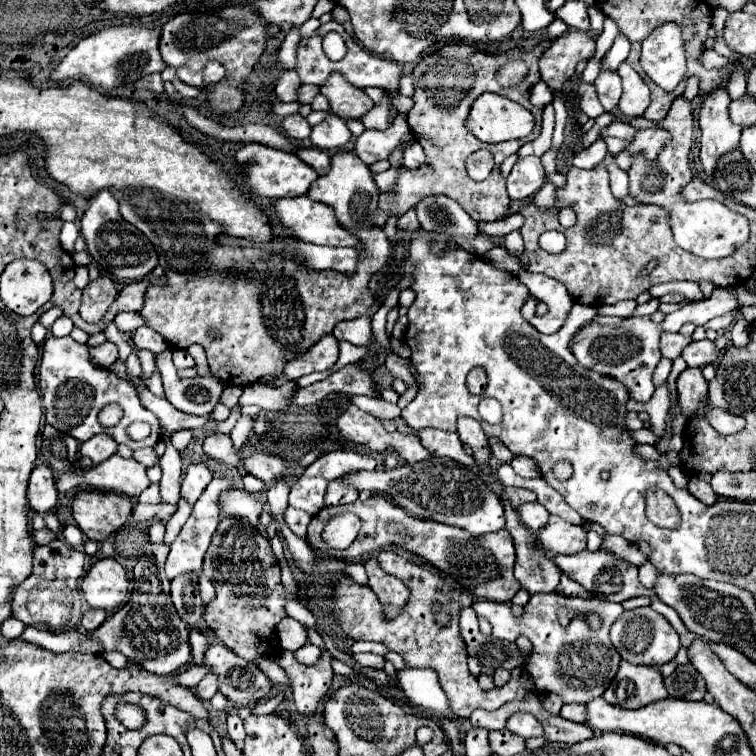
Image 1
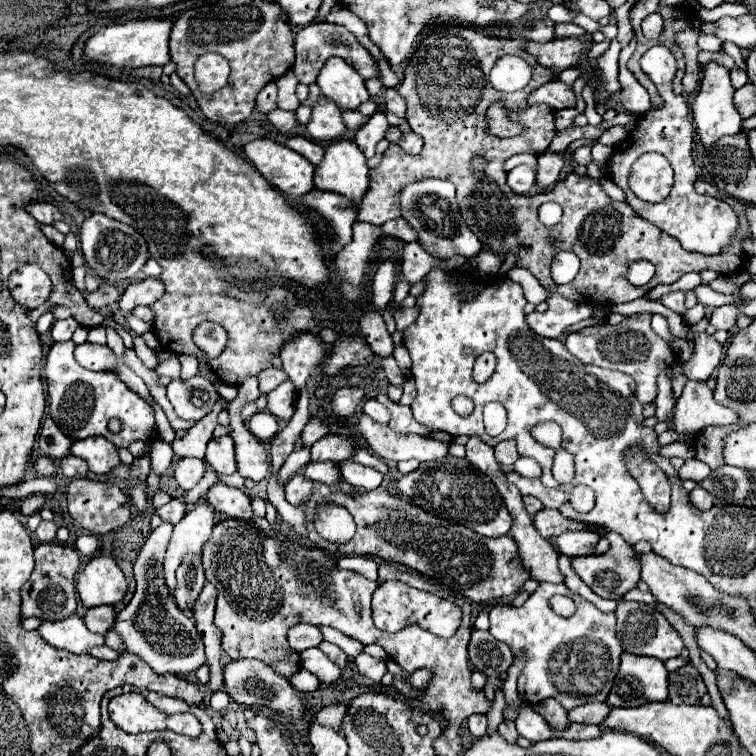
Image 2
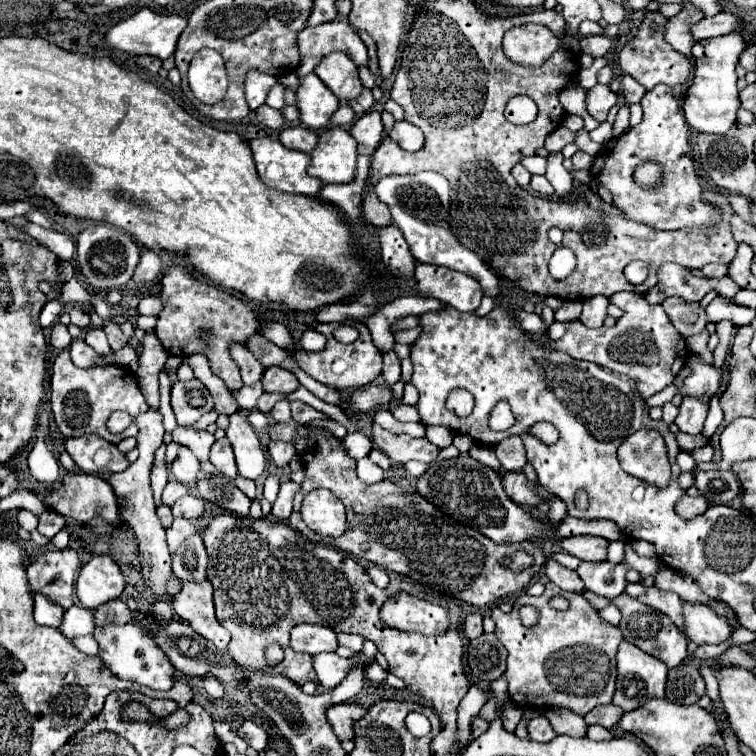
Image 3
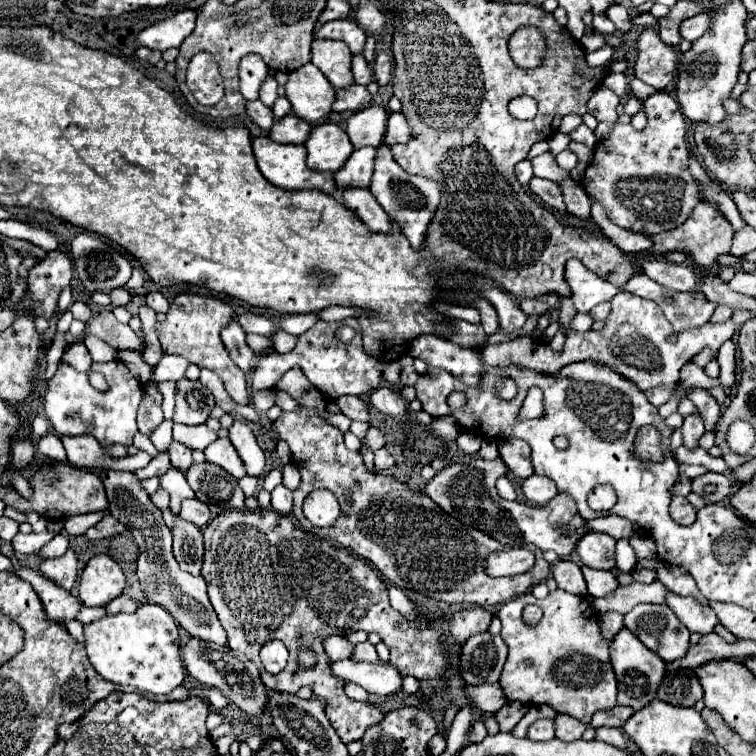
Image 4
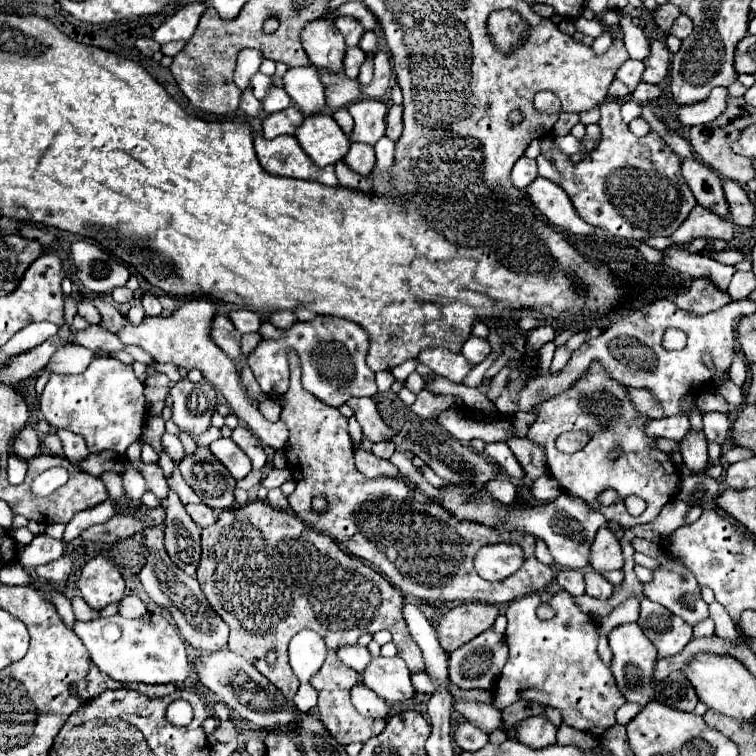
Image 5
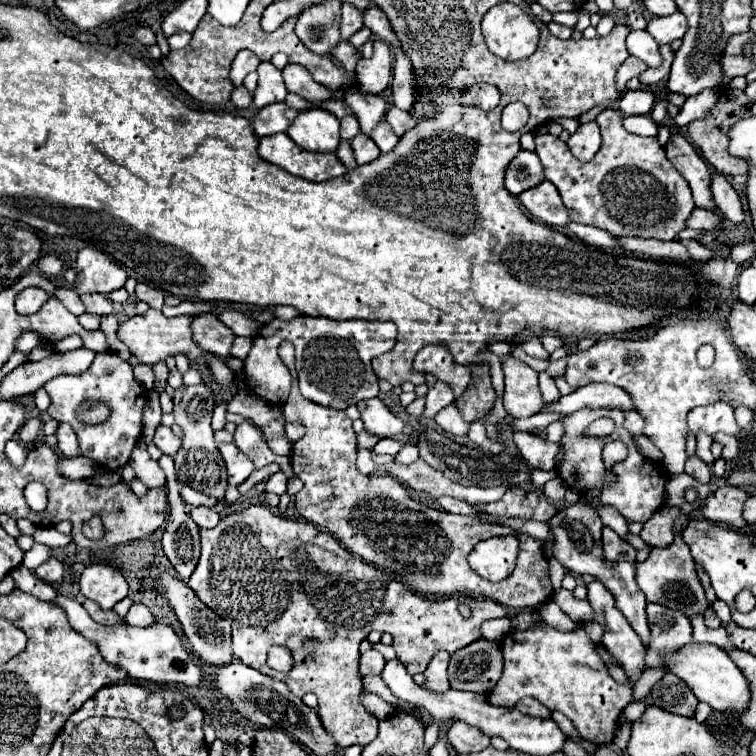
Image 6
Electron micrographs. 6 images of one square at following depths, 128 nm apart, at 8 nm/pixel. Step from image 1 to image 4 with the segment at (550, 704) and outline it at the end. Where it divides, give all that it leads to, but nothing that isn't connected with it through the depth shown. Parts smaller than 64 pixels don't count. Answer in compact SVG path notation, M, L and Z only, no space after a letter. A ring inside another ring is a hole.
M558 714L554 720L556 726L556 736L564 742L572 742L576 738L584 738L584 740L592 740L594 738L594 728L590 724L584 724L568 714Z

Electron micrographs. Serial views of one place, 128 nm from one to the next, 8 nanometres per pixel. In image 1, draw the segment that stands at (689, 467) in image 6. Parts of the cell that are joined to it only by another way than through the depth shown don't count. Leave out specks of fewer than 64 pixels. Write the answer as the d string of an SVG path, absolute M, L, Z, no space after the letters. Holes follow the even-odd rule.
M686 368L678 380L678 398L680 398L680 406L682 412L686 416L692 416L692 412L696 412L696 408L700 408L700 404L704 402L706 390L708 390L708 382L702 376L700 368ZM708 412L708 422L720 432L720 434L736 434L744 428L744 420L740 416L732 416L728 412Z

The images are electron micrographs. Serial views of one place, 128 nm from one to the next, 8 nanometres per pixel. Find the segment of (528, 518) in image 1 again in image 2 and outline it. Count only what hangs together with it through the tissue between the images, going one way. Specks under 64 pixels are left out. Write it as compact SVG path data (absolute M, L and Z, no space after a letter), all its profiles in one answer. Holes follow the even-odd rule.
M540 510L532 516L536 530L540 532L542 538L552 538L558 536L564 530L586 530L588 526L584 522L576 520L566 520L558 510Z

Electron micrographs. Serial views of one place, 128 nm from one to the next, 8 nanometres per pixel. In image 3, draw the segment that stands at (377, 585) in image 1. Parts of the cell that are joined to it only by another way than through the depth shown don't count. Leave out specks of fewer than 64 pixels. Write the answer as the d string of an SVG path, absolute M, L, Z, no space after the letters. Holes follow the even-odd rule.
M398 592L388 598L380 608L380 620L388 628L434 636L448 632L450 626L450 614L446 608L408 592Z

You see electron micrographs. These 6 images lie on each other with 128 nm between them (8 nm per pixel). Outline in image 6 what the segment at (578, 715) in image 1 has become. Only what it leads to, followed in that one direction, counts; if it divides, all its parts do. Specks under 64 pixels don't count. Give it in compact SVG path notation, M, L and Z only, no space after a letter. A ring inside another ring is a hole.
M630 702L626 708L624 708L626 712L624 712L624 718L626 720L630 720L630 722L636 722L642 714L644 714L644 710L646 710L646 704L644 702Z

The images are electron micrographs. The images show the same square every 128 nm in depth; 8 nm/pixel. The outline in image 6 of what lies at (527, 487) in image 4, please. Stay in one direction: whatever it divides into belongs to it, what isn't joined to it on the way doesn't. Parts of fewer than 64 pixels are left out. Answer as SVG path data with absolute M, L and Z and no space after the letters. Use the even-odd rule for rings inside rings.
M552 478L550 482L546 482L544 484L544 496L548 498L548 500L552 500L552 502L558 502L558 500L562 500L564 498L564 494L566 494L566 484L560 480L560 478Z

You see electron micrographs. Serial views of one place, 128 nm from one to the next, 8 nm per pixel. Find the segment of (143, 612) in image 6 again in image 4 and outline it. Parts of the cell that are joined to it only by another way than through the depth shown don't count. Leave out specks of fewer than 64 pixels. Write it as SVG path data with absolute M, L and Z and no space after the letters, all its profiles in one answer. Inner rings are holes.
M118 596L118 598L114 598L108 606L106 606L106 614L108 616L114 616L114 614L120 614L120 612L126 612L126 614L132 614L132 612L136 612L136 608L138 608L138 604L132 600L132 598L128 598L128 596Z

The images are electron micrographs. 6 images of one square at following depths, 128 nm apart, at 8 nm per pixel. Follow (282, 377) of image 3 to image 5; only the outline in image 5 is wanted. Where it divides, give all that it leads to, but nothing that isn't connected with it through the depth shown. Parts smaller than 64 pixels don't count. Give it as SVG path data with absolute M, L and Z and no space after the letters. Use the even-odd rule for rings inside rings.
M292 350L288 352L288 362L290 362L290 388L284 394L286 406L282 408L280 420L290 430L286 454L288 454L288 470L292 472L292 478L296 480L296 490L288 496L288 500L290 500L290 508L294 510L298 518L302 518L308 526L312 524L314 530L334 538L344 550L348 550L356 558L368 560L400 592L414 598L422 598L426 602L508 604L520 596L544 590L554 580L554 570L536 560L534 556L536 540L532 540L532 536L516 536L516 532L512 532L512 536L500 536L500 532L492 532L492 528L484 528L472 522L458 522L454 516L448 516L448 512L444 512L444 508L440 508L438 502L434 502L426 494L420 494L420 490L410 488L404 480L398 480L398 478L370 480L364 474L360 474L354 466L354 448L348 436L348 420L336 408L320 402L316 396L312 396L310 392L302 388L302 382L300 382L302 370L300 370L300 360L296 352ZM314 494L330 494L330 512L316 514L312 510ZM496 542L518 542L518 546L526 554L526 562L518 570L518 574L512 574L510 578L500 582L486 582L474 570L474 556L484 544L496 544Z

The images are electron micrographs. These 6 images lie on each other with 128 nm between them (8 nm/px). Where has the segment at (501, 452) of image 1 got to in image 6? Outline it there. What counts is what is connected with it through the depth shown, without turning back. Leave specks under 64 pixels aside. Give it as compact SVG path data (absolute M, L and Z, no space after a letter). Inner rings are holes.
M514 432L514 444L524 458L524 462L532 464L538 470L556 470L558 462L562 460L562 452L558 444L542 440L530 432Z

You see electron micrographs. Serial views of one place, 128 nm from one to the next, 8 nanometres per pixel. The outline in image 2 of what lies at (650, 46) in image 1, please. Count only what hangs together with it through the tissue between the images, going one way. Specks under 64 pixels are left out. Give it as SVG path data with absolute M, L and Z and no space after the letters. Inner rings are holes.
M652 46L644 56L644 74L656 84L664 106L662 108L650 108L644 116L640 116L640 124L632 130L632 136L624 140L620 146L614 148L612 164L608 164L606 172L626 192L626 202L646 220L662 228L666 234L674 236L680 246L688 252L700 252L700 254L720 254L732 238L738 234L740 220L738 214L724 202L712 196L700 196L694 192L696 182L696 168L692 162L692 145L695 136L692 110L688 106L688 100L684 96L676 96L672 92L672 80L676 76L676 58L674 52L668 46ZM644 152L658 152L668 158L668 162L674 168L674 186L666 200L660 204L650 204L640 200L630 188L628 188L628 174L632 164L642 156Z

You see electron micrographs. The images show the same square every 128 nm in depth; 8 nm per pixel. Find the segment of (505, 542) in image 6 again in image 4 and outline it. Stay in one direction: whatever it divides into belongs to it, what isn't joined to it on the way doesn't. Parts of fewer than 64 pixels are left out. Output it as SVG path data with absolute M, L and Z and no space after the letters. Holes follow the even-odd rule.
M512 548L494 552L484 560L484 568L490 576L514 576L524 574L534 566L534 554L526 548Z

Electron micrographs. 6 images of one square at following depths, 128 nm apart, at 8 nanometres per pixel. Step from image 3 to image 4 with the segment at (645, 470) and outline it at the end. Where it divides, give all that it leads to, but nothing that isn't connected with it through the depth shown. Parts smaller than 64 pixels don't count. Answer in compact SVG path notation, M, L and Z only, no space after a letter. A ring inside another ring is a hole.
M644 426L636 438L634 438L634 450L632 450L644 464L658 464L664 460L662 454L662 440L660 432L654 426Z

